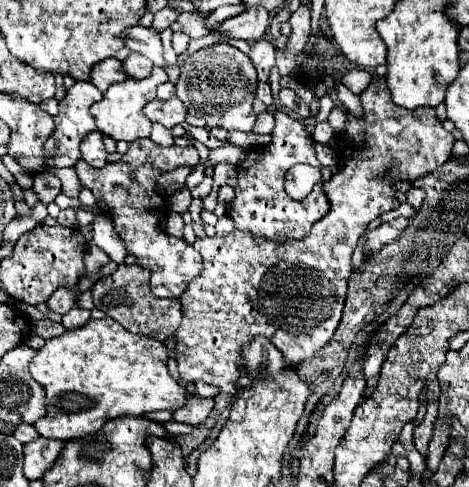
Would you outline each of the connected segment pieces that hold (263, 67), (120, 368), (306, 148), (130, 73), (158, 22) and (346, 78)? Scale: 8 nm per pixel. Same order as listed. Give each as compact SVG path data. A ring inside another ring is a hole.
M258 41L252 45L252 51L250 51L250 59L258 71L258 79L260 81L268 81L268 75L270 75L270 69L274 67L274 43L272 41Z
M110 317L90 319L80 329L48 339L30 363L30 375L46 393L46 415L34 423L38 435L70 441L100 431L108 419L120 415L180 409L188 393L170 377L166 361L162 341L134 335Z
M276 111L274 115L276 125L272 131L272 141L266 147L252 149L244 163L238 167L238 185L236 195L232 203L228 205L226 213L236 223L236 229L250 231L256 237L268 237L272 241L284 241L284 239L302 239L310 233L310 227L322 219L330 203L324 197L324 191L320 191L320 185L304 199L294 201L284 191L284 175L288 169L296 163L318 163L314 157L314 141L306 127L292 119L290 115Z
M130 53L124 61L124 73L130 79L146 79L152 73L152 61L148 61L148 57L140 55L140 53Z
M164 7L162 11L158 11L156 15L154 15L154 23L152 23L152 27L156 29L156 33L162 33L166 27L170 27L172 23L174 23L174 17L178 17L180 13L176 13L174 9L168 9L168 7Z
M358 69L348 71L340 77L340 83L346 85L354 95L360 95L370 85L370 81L372 81L372 75L366 71L358 71Z

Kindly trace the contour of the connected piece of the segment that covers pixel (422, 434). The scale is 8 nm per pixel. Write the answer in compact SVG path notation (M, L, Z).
M418 423L414 427L414 447L420 451L422 457L428 455L428 443L430 443L430 439L432 439L432 429L426 427L424 423Z

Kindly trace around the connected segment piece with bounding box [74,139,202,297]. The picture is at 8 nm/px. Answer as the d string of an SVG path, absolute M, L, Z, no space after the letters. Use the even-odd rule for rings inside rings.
M136 139L130 143L130 149L118 163L108 163L102 169L94 169L80 159L74 165L80 183L94 193L94 197L104 205L106 215L110 215L114 221L114 227L128 253L138 257L138 265L152 271L150 287L156 297L180 297L188 283L202 271L200 253L184 239L164 233L162 219L166 217L166 201L156 187L156 177L164 171L180 165L194 165L196 161L200 161L196 147L162 147L150 139Z

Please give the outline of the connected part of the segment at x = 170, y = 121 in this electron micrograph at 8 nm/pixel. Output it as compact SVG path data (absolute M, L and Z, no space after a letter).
M178 97L166 101L152 99L148 101L148 105L144 105L144 113L152 123L160 123L166 129L182 125L186 121L186 107Z

